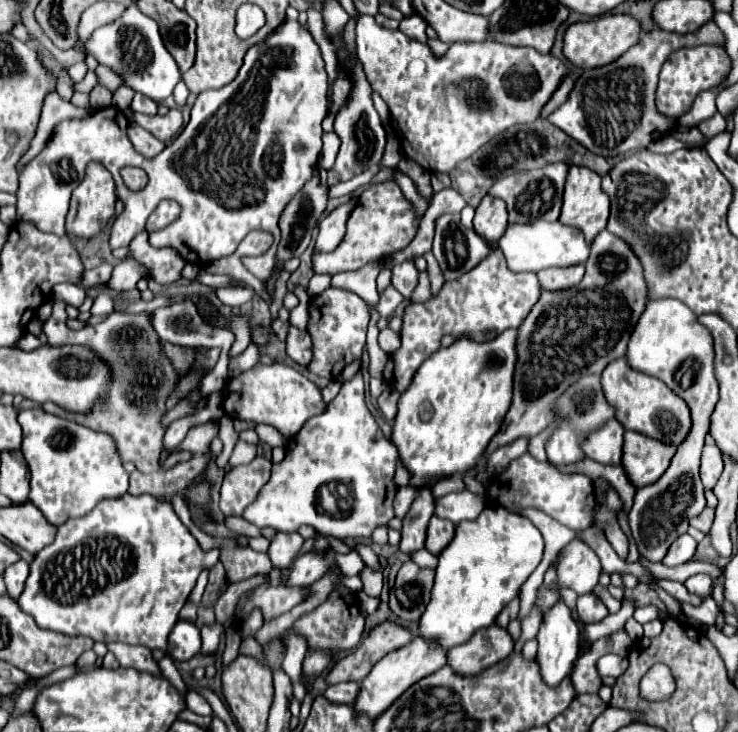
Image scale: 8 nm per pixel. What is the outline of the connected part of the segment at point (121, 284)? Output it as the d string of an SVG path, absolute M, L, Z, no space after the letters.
M128 253L112 271L108 285L117 291L136 288L137 282L148 275L148 270Z

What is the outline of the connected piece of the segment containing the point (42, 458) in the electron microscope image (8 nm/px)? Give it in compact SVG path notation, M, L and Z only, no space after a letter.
M28 409L18 413L22 427L24 459L30 469L30 501L44 513L52 525L60 525L72 517L82 517L102 499L120 497L128 491L128 473L114 453L114 441L104 433L84 429L72 421Z

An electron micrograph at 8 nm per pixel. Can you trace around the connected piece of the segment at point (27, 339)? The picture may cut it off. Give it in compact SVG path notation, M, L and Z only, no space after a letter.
M26 332L26 334L21 337L20 341L18 341L17 348L31 351L38 348L40 345L42 345L42 343L36 336L30 332Z

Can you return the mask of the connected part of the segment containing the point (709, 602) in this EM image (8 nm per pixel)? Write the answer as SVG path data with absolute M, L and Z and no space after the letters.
M712 597L703 600L699 606L692 606L686 602L679 601L684 615L693 618L705 625L713 625L719 614L719 609Z

